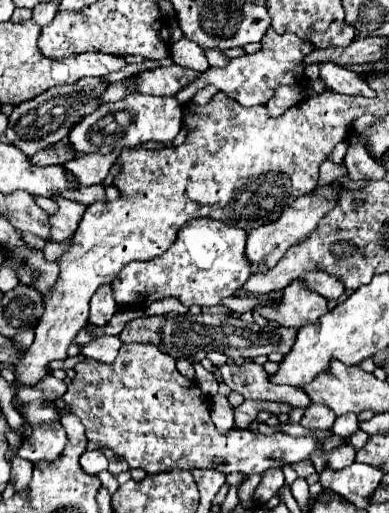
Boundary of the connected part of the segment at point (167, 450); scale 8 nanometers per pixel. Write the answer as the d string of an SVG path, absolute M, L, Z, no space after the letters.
M122 345L118 357L114 363L106 365L100 361L86 359L74 367L76 377L70 381L68 391L60 397L66 405L68 411L60 411L56 401L48 401L50 407L54 407L60 415L72 413L76 415L84 427L86 427L86 437L88 437L88 449L102 449L108 447L116 453L116 457L124 459L130 467L140 467L148 475L160 473L160 471L174 471L174 469L214 469L222 473L264 473L270 467L282 467L286 463L298 463L304 459L310 459L310 455L318 449L324 453L348 443L348 439L338 437L338 435L328 435L324 439L318 439L314 435L306 437L292 437L286 433L276 433L272 437L254 433L250 429L238 429L238 431L228 431L220 433L212 419L210 419L210 409L208 409L208 399L200 391L198 383L194 379L186 379L180 375L176 369L176 359L168 353L162 353L154 345Z

